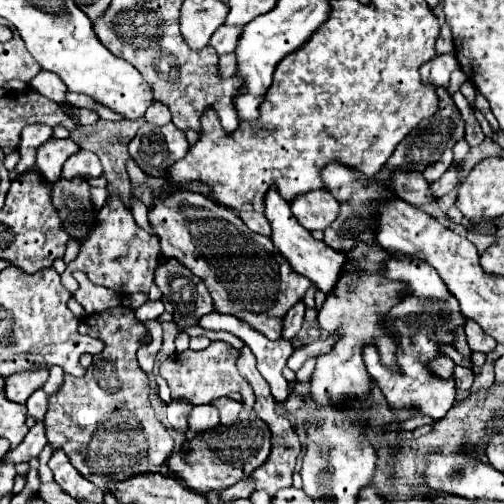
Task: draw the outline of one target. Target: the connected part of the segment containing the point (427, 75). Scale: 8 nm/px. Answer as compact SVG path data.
M453 52L435 56L433 60L429 60L427 64L421 66L423 84L431 84L435 88L439 88L439 86L449 88L449 76L457 68L459 68L459 64L457 64L457 58L455 58Z

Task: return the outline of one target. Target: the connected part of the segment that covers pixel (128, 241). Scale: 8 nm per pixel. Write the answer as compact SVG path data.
M109 196L109 208L101 208L97 216L99 222L95 224L91 236L81 244L79 256L69 262L67 270L61 274L63 286L73 294L79 288L73 272L83 270L93 284L111 288L119 294L149 292L149 286L153 284L153 272L157 268L157 258L161 256L157 236L143 232L135 224L133 214L119 202L117 196Z

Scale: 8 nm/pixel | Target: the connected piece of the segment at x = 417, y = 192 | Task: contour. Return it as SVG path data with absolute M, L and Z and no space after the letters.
M395 172L393 190L401 200L417 208L433 202L433 192L429 192L429 182L419 172Z

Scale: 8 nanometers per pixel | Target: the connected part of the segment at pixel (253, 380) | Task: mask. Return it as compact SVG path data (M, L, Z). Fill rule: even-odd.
M247 346L243 348L243 354L237 360L237 368L239 368L241 376L251 384L251 388L257 396L257 402L253 406L257 418L261 418L271 430L271 454L265 460L265 464L261 468L257 468L249 478L255 482L255 490L267 490L271 496L275 496L277 490L291 486L291 482L293 482L291 476L293 476L293 470L295 470L295 460L301 452L301 442L299 442L297 434L293 432L289 420L285 416L275 414L275 400L273 400L273 396L269 396L269 384L265 384L265 380L261 380L261 374L257 372L257 366L255 366L255 360L253 360L253 352L249 352Z

